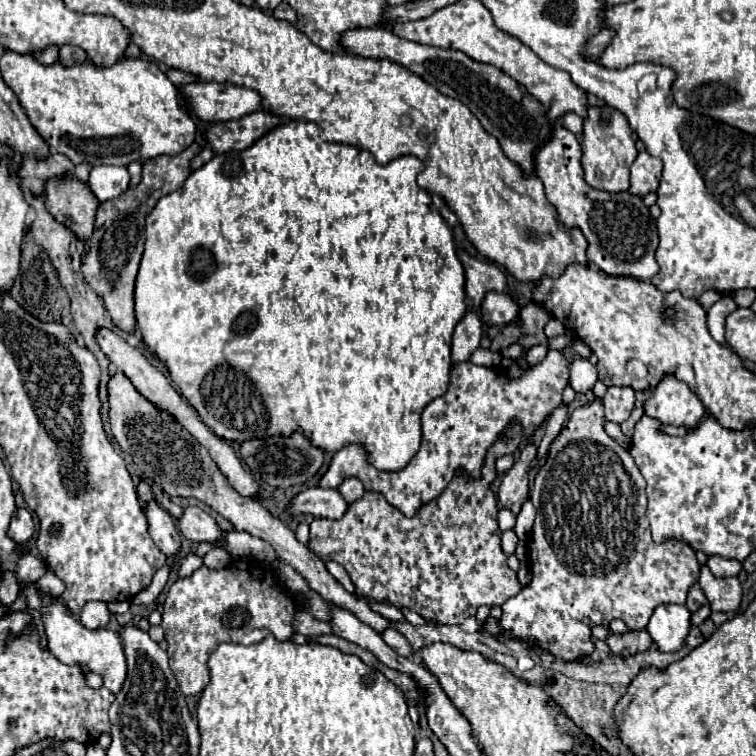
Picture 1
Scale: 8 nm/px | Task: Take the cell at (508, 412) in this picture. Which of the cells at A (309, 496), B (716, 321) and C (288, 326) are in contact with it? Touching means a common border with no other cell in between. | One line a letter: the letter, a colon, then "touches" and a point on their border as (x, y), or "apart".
A: touches (327, 487)
B: apart
C: touches (420, 438)

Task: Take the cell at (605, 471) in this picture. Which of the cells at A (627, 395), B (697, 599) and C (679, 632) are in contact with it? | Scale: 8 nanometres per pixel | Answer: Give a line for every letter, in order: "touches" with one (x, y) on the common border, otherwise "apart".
A: touches (603, 409)
B: touches (688, 591)
C: touches (660, 605)

